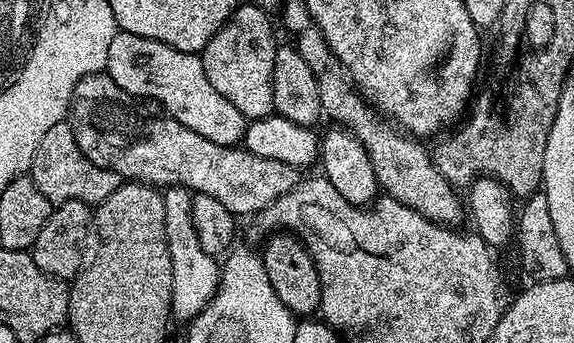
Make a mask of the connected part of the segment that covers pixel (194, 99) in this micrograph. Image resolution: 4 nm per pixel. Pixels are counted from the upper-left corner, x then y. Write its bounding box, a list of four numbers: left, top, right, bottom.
[105,30,248,146]

